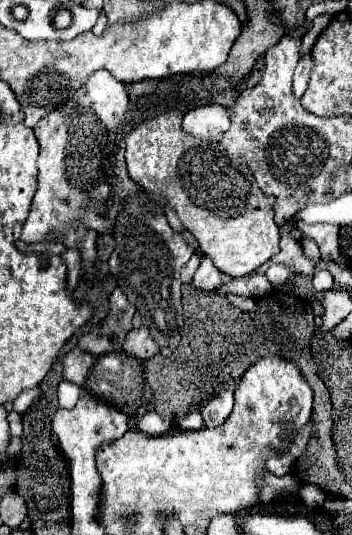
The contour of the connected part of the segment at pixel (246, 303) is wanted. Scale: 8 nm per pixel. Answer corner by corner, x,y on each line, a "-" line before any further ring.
227,294
227,300
237,306
239,310
253,310
255,308
255,302
253,298
245,298
245,296
237,296
237,294

